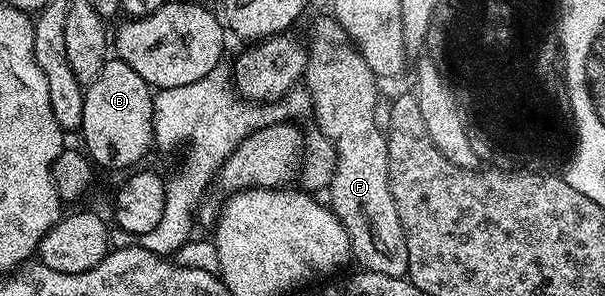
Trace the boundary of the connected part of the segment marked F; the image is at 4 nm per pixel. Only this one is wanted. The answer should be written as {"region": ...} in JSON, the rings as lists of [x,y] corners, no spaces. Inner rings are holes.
{"region":[[[334,16],[327,18],[319,25],[319,33],[323,37],[315,37],[306,42],[307,72],[305,88],[310,94],[313,118],[319,124],[322,136],[331,141],[338,153],[335,173],[329,186],[331,201],[329,208],[337,215],[337,219],[345,227],[351,244],[351,256],[360,261],[362,268],[368,273],[393,275],[401,277],[407,271],[407,248],[405,235],[401,231],[401,219],[397,219],[397,207],[393,203],[393,195],[389,191],[389,163],[387,162],[387,139],[381,128],[381,121],[375,118],[379,109],[379,89],[375,72],[365,63],[365,59],[356,49],[351,36],[341,27]]]}

